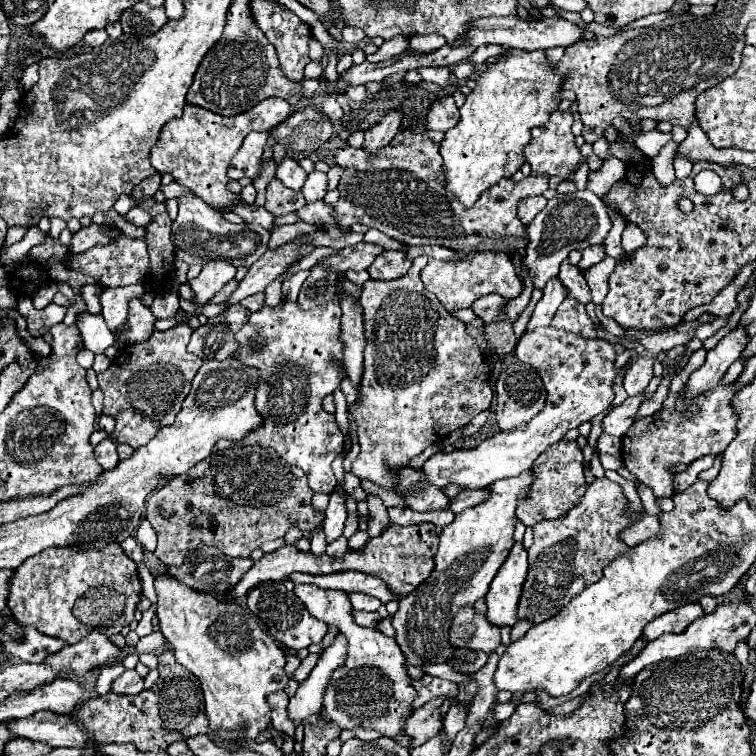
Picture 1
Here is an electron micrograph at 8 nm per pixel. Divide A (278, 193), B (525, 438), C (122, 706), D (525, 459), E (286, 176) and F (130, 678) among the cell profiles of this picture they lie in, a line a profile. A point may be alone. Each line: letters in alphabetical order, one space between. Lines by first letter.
A
B D
C
E
F

